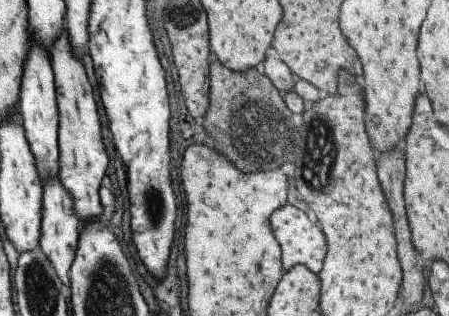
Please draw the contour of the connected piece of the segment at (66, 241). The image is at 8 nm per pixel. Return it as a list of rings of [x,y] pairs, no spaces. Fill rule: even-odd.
[[[58,177],[42,181],[41,186],[41,220],[38,247],[46,255],[50,265],[54,267],[54,273],[62,281],[62,285],[69,285],[68,271],[74,257],[81,222],[78,215],[74,213],[70,193],[66,193],[66,189],[60,185]]]

